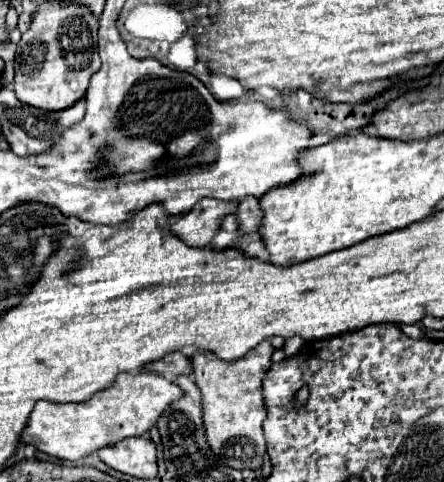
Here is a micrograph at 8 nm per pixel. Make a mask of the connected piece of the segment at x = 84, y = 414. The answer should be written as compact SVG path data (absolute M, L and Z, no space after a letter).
M152 371L126 373L126 377L118 377L112 389L104 389L92 395L88 401L80 403L38 401L22 433L22 441L36 445L40 451L56 459L76 463L102 447L114 445L116 441L146 435L156 425L164 409L168 409L174 401L182 397L184 391L180 391L180 387L174 381L166 379L160 373Z

